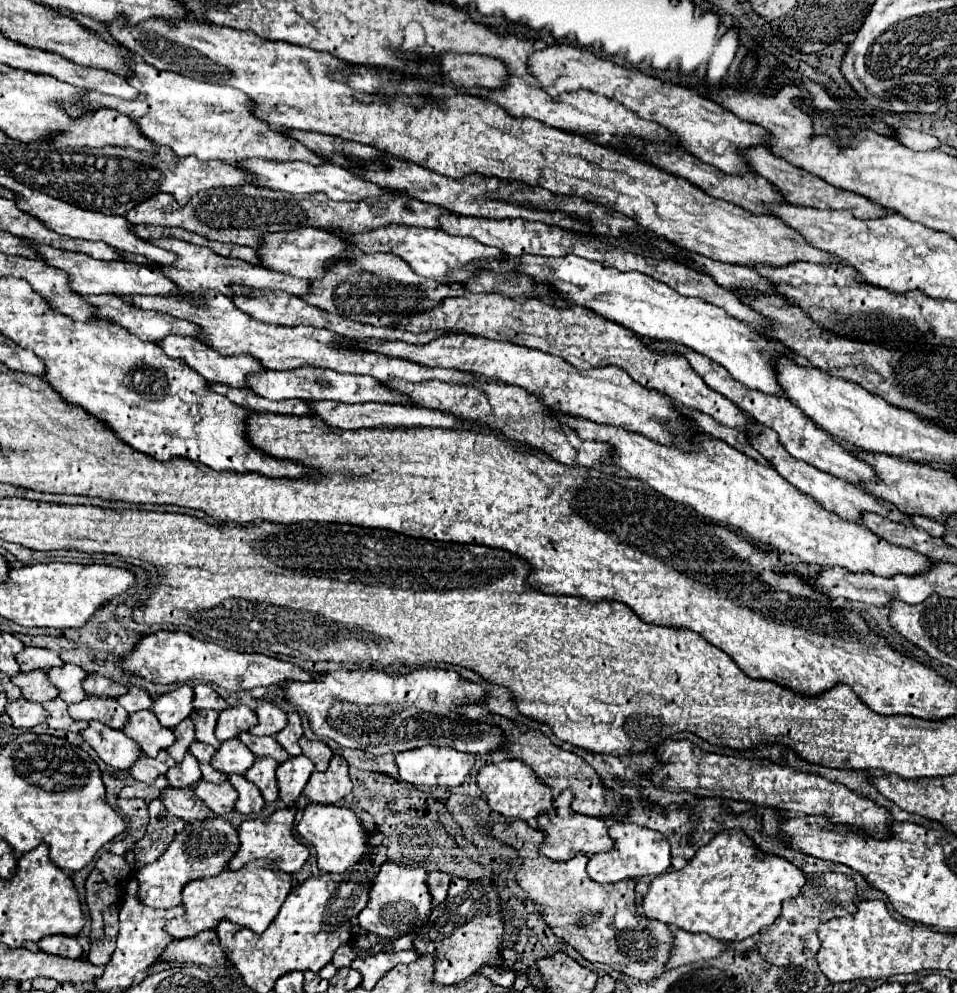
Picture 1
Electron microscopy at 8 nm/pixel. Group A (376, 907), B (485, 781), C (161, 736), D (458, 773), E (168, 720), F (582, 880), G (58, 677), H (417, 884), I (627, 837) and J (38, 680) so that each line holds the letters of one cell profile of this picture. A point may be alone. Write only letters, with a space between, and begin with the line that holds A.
A H
B
C
D
E
F
G
I
J

